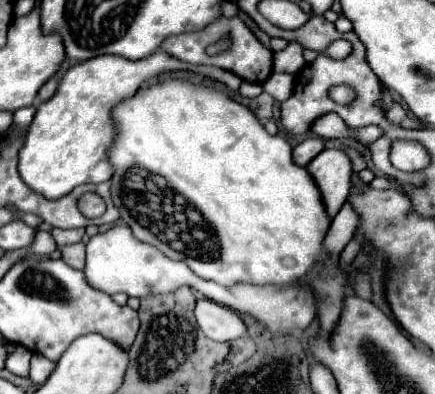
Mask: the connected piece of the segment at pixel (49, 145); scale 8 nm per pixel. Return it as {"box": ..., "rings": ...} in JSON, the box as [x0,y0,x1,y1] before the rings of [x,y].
{"box":[18,51,240,201],"rings":[[[156,51],[140,61],[104,55],[76,63],[60,79],[56,93],[38,107],[34,121],[28,127],[24,145],[18,151],[18,173],[22,181],[32,191],[44,195],[50,201],[68,195],[78,185],[108,181],[112,177],[112,165],[108,163],[106,151],[114,139],[110,109],[120,103],[120,99],[136,93],[140,83],[148,77],[174,69],[198,71],[210,79],[224,83],[234,91],[240,87],[240,77],[226,69],[186,65],[164,51]]]}

